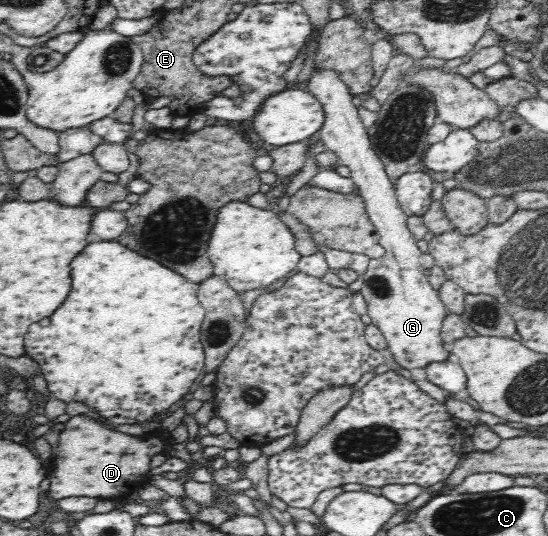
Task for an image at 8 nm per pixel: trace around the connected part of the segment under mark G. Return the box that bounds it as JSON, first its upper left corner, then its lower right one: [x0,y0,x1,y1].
[303,68,450,371]

